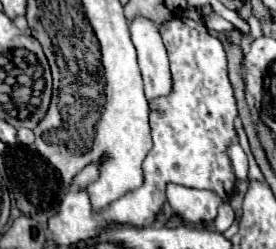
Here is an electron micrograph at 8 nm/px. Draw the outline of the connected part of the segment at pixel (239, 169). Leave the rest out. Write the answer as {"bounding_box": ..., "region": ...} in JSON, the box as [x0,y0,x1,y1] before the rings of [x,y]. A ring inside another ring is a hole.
{"bounding_box":[228,142,248,180],"region":[[[230,142],[230,146],[228,146],[228,156],[230,156],[230,160],[232,160],[234,174],[244,180],[246,174],[248,174],[248,160],[246,160],[246,154],[244,154],[242,146],[240,146],[238,142]]]}

